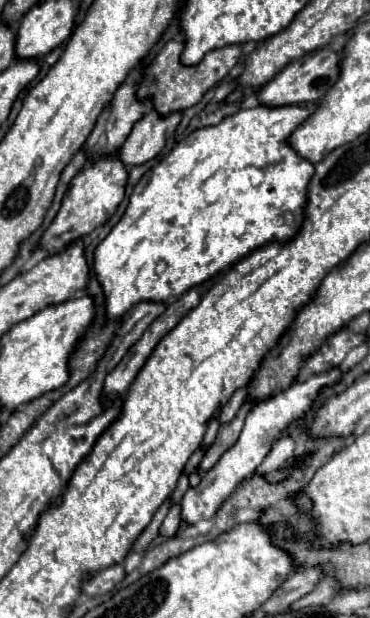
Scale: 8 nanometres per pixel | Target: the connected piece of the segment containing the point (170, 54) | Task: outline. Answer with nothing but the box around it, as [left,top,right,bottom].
[139,40,241,114]

